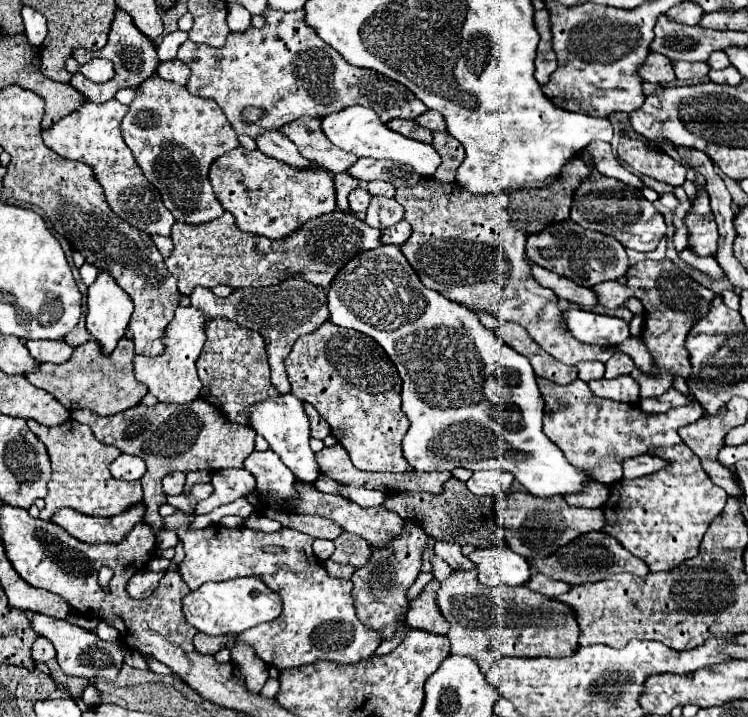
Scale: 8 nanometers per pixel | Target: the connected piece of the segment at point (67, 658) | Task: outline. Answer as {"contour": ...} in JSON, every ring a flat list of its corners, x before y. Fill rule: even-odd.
{"contour":[[34,613,30,619,30,627,36,631,36,635,46,637,48,641,52,641,54,649,56,649,56,661,62,667,62,671,66,675,74,675,74,677,84,677,84,679,92,679,92,677,104,677,104,679,116,679,122,663,124,663,124,653,126,653,126,645,122,641,116,643,106,643,102,639,98,639,96,633,86,631,78,625,72,625,64,619,54,619,48,615,40,615]]}

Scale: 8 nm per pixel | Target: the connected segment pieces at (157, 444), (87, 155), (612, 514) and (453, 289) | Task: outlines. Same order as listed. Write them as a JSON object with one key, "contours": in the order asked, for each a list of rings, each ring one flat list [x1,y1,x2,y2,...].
{"contours":[[[198,399,192,405,168,405,168,403,158,403,154,407,136,405,132,409,126,409,124,413,110,415,110,417,96,415,88,409,78,409,72,413,72,417,88,425,94,431,98,441,106,445,114,445,122,453,144,459,146,475,140,479,144,489,144,503,146,503,144,523,152,529,154,535,158,535,164,525,164,519,158,513,160,505,166,503,166,495,162,491,164,475,174,471,190,473,196,469,204,469,212,473,218,469,242,467,244,459,254,451,252,429,244,429,240,425,228,423,204,399]],[[116,99,106,103,84,103,70,115,56,121,52,127,42,131,42,141,64,159,74,159,92,167,98,183,104,189,106,203,110,209,128,221,132,227,148,235,170,235,174,225,172,213,162,205,160,193,156,187,142,175,142,169,136,165,128,145,120,137,120,121,126,115,128,107]],[[686,445,654,447,648,453,664,459,668,465,640,479,620,479,610,487,610,497,602,505,602,533,614,537,634,557,642,559,652,573,658,573,670,571,698,555,700,541,712,519,722,513,728,495,708,481,696,455]],[[422,177,412,187,398,187,394,197,406,211,404,219,412,227,412,235,402,245,404,257,410,261,414,271,418,273,420,281,428,289,440,291,444,297,472,309,472,311,488,311,492,313,500,323,512,321,526,329,526,333,552,357,566,365,576,365,580,361,602,361,606,363,616,349,612,347,598,347,598,345,586,345,582,341,576,341,564,327,562,309,558,307,558,297,550,289,542,287,530,271,530,263,526,261,524,245,526,245,526,233,524,229,512,227,512,215,510,215,510,197,508,193,490,193,490,195,474,195,460,187,456,181,442,183,434,177]]]}

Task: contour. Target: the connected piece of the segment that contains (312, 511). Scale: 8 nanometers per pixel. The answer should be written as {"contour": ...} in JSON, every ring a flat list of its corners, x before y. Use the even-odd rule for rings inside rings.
{"contour":[[298,483,296,489,300,489,300,501,288,501,288,505,292,507,294,513,304,513,304,515,320,515,320,517,330,517,342,531,348,533,356,533,362,539,366,539,370,543,370,547,374,549,384,549,388,547,388,543,402,535,404,531,404,521,400,515,396,515,394,511,388,511,386,507,372,507,372,509,362,509,360,505,356,505,350,499,344,499,340,495,326,495,322,491,318,491,314,485,310,483]]}

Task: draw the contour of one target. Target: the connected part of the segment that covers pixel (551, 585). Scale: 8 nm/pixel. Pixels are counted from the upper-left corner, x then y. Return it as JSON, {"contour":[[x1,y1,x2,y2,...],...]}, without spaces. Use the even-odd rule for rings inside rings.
{"contour":[[532,569,532,575,530,575,530,581,526,583,526,587,536,591,536,593,542,593,546,597,556,597,556,595,562,595,562,593,566,593,570,589,570,585,566,585,562,581,554,581,554,579,542,575,536,569]]}

